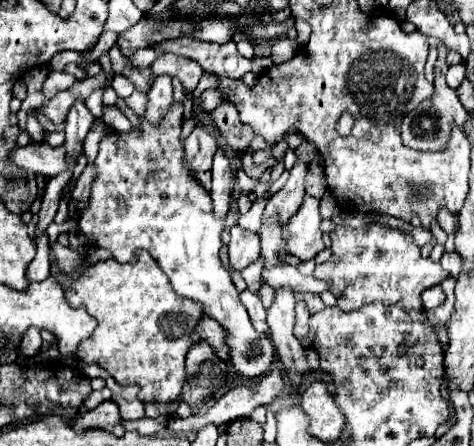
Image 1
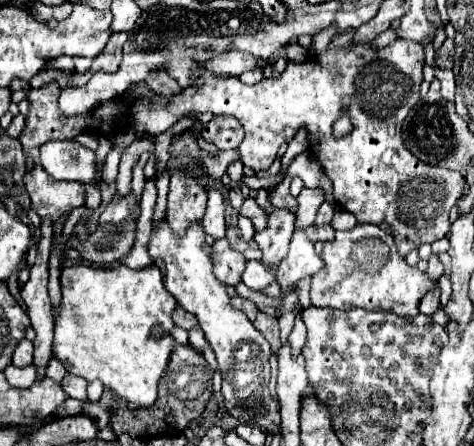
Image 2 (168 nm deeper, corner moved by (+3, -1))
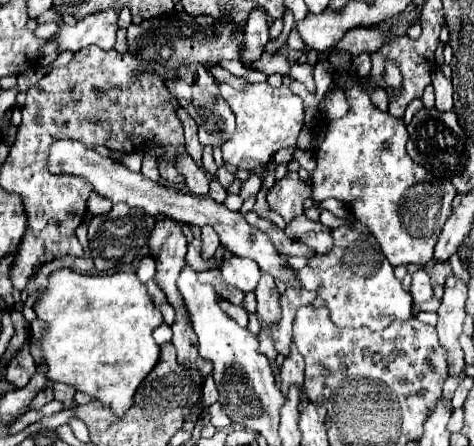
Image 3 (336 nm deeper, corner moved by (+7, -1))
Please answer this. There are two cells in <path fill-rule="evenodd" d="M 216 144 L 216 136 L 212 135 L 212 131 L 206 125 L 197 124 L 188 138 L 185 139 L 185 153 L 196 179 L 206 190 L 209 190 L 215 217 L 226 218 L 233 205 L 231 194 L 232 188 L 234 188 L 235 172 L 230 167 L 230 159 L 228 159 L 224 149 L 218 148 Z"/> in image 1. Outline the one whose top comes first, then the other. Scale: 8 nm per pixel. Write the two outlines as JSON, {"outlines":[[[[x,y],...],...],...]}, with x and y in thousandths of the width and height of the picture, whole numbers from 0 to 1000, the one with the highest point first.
{"outlines":[[[[422,278],[390,312],[397,368],[435,426],[445,426],[449,348],[462,334],[456,323],[456,305],[447,303],[435,280]]],[[[460,334],[449,348],[445,381],[445,426],[447,460],[454,487],[477,489],[487,462],[487,435],[496,406],[496,386],[485,374],[485,357],[473,334]]]]}

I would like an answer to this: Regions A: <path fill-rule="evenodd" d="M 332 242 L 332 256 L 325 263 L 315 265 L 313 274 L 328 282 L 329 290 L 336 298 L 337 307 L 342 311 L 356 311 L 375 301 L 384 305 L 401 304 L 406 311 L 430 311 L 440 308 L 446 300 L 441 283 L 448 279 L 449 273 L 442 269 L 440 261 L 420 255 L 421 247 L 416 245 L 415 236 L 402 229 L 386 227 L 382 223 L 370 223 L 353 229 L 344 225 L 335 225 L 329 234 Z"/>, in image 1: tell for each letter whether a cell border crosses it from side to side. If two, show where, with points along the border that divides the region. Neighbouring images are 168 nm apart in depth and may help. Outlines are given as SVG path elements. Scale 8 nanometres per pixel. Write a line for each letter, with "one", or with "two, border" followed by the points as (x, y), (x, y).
A: two, border (440, 285), (428, 287), (420, 295), (423, 309)

